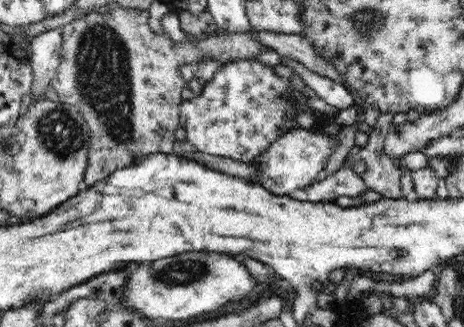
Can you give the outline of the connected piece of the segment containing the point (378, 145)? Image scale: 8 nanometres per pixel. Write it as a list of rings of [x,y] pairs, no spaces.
[[[381,112],[369,133],[367,145],[350,160],[350,169],[364,178],[372,191],[386,199],[402,199],[400,175],[402,168],[384,152],[384,139],[392,123],[392,113]]]

